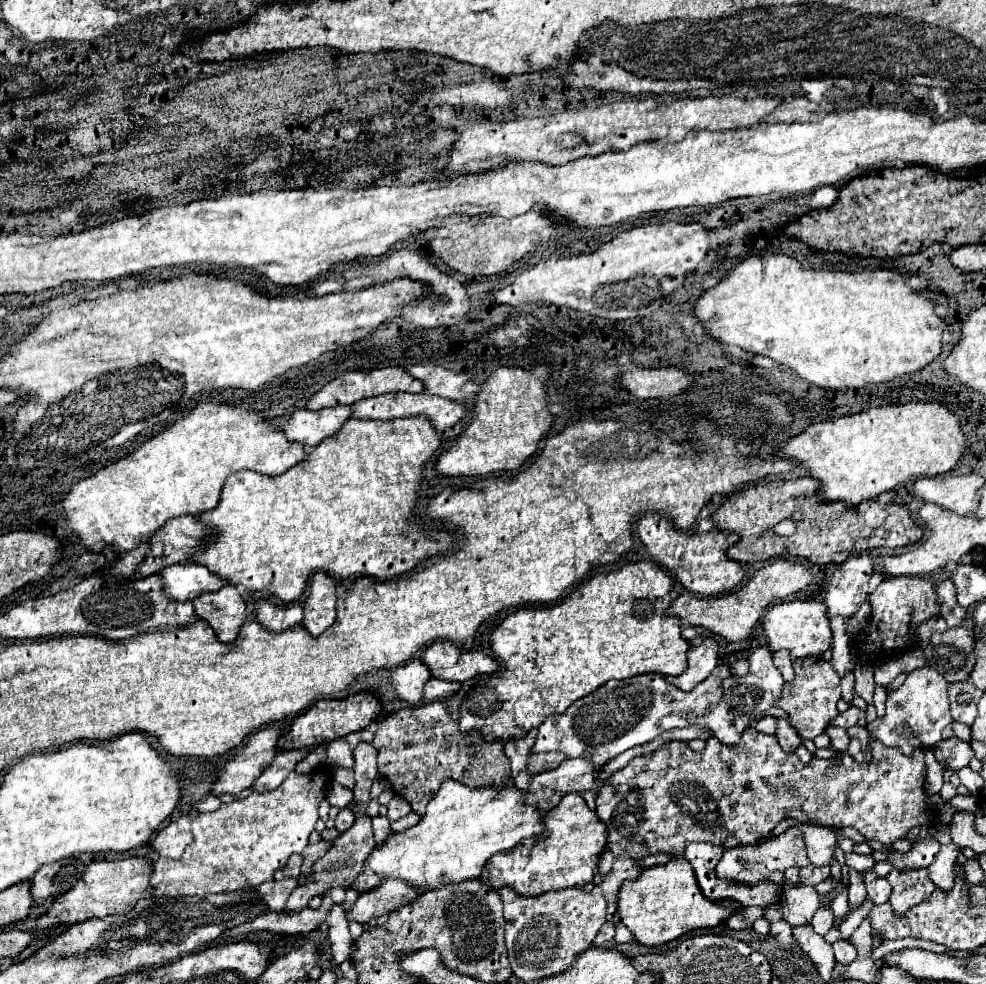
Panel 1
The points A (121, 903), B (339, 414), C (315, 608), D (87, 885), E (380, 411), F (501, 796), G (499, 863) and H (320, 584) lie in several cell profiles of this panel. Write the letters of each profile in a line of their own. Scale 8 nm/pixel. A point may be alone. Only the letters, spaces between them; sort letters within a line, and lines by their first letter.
A D
B
C H
E
F
G

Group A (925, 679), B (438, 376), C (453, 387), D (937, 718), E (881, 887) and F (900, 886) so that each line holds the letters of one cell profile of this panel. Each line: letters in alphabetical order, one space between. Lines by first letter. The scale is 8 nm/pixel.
A D
B C
E
F

